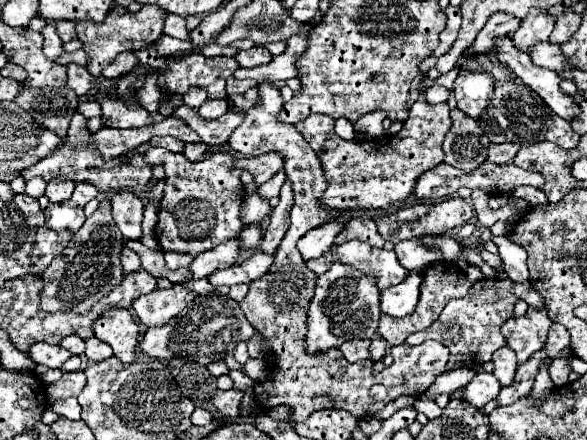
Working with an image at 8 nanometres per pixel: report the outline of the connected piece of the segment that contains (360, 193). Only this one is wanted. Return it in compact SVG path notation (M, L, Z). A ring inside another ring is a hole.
M421 89L419 99L411 105L409 111L409 119L403 123L403 129L393 135L393 137L381 137L369 143L355 143L355 141L345 141L341 137L335 135L333 131L333 123L335 119L331 119L329 115L311 115L299 123L295 123L295 129L305 137L305 141L311 145L311 149L319 155L321 159L321 167L327 179L327 189L323 191L323 199L321 203L327 209L337 209L337 211L349 211L349 209L387 209L393 203L405 201L411 193L413 187L417 183L417 179L429 171L431 167L437 167L439 163L443 163L443 137L445 133L451 129L451 117L449 117L449 107L447 103L439 103L439 105L431 105L425 99L425 91Z

